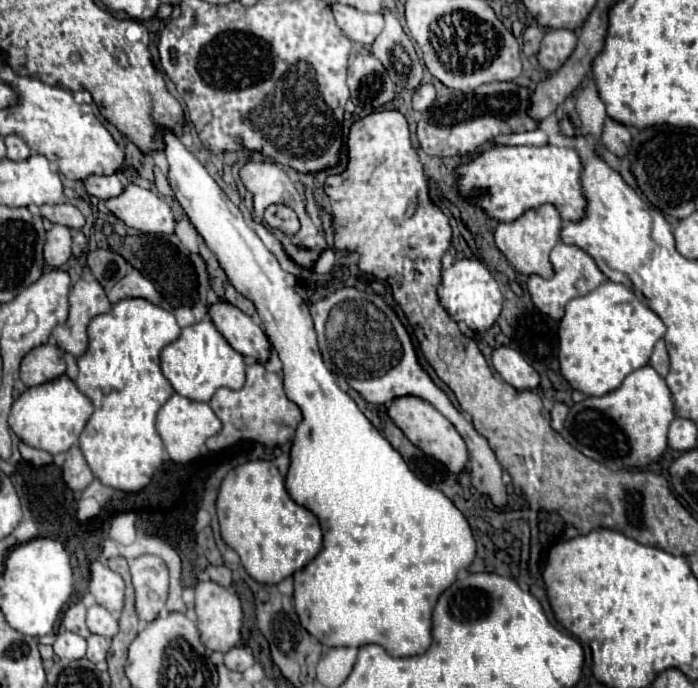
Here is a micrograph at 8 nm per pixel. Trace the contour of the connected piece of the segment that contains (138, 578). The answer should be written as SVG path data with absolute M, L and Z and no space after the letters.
M142 555L130 563L130 575L136 589L136 611L142 631L166 605L168 567L156 555Z

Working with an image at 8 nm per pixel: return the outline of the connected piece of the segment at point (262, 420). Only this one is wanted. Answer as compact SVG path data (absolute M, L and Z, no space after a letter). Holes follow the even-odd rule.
M254 363L246 369L246 383L244 383L242 391L218 389L214 393L214 397L210 399L210 405L222 421L222 433L218 433L206 441L206 447L210 451L226 449L232 443L238 443L240 439L258 441L268 447L284 445L294 437L294 431L296 431L298 423L302 421L302 413L300 413L298 405L292 403L284 393L282 379L276 373L266 371L260 363ZM220 443L230 443L230 445L220 445Z

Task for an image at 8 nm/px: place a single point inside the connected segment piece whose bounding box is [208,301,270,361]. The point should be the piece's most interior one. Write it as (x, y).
(247, 337)

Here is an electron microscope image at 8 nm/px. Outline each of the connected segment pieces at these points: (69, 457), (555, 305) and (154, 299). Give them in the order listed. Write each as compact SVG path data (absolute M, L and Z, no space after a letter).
M70 447L66 451L66 461L64 461L62 473L64 473L64 481L68 483L68 487L72 491L84 491L94 479L92 471L78 447Z
M558 243L552 253L550 253L550 261L554 265L554 277L544 279L540 275L530 275L528 279L528 291L532 295L534 305L546 313L552 315L552 319L560 321L564 317L564 307L568 301L582 297L586 293L590 293L592 289L596 289L600 283L606 281L606 275L596 267L594 259L588 257L588 253L584 253L584 249L576 247L576 245L566 245L566 243Z
M130 271L122 281L118 281L110 291L108 291L108 299L110 303L118 303L122 299L128 299L128 297L142 297L154 305L160 305L162 301L162 295L156 291L156 287L144 279L140 275L140 271Z

